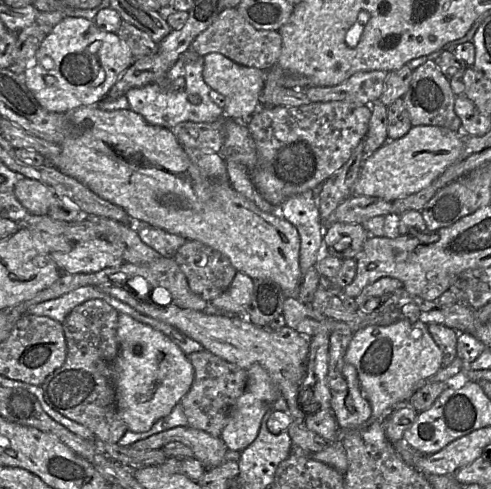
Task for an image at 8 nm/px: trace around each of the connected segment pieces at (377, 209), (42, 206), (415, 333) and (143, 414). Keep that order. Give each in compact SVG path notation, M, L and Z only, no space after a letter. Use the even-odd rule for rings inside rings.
M353 195L341 203L332 215L332 222L363 224L370 218L392 213L393 202L371 196Z
M24 178L14 187L15 196L31 215L46 215L56 198L52 188L39 180Z
M400 320L387 326L369 325L354 333L345 361L357 371L361 391L372 408L369 422L375 422L394 409L410 406L409 400L421 383L443 366L443 353L429 333L427 324Z
M119 313L117 336L119 353L113 362L117 409L129 431L146 432L156 421L168 415L187 394L194 380L194 368L188 356L167 336L127 314ZM135 346L141 346L139 354L135 353Z

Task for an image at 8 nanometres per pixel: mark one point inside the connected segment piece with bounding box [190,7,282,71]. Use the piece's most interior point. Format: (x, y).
(230, 34)

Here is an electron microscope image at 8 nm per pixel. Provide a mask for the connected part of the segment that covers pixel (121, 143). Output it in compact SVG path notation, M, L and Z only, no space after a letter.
M82 106L65 113L69 119L69 135L60 143L62 155L59 157L58 167L62 173L71 176L92 190L103 199L123 208L134 224L146 224L160 228L166 232L180 235L187 240L199 241L225 255L237 271L245 273L253 280L265 279L276 283L286 297L298 297L302 281L300 269L300 236L298 230L278 212L268 213L260 210L252 201L237 192L229 180L218 180L208 177L194 164L183 146L177 141L171 129L149 124L140 114L130 109L102 110L98 106Z

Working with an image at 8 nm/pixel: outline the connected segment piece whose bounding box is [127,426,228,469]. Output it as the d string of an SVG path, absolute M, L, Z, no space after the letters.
M175 427L139 440L130 446L137 451L161 449L170 442L180 442L187 445L206 469L219 466L226 459L228 447L221 438L214 437L205 431L191 427Z

